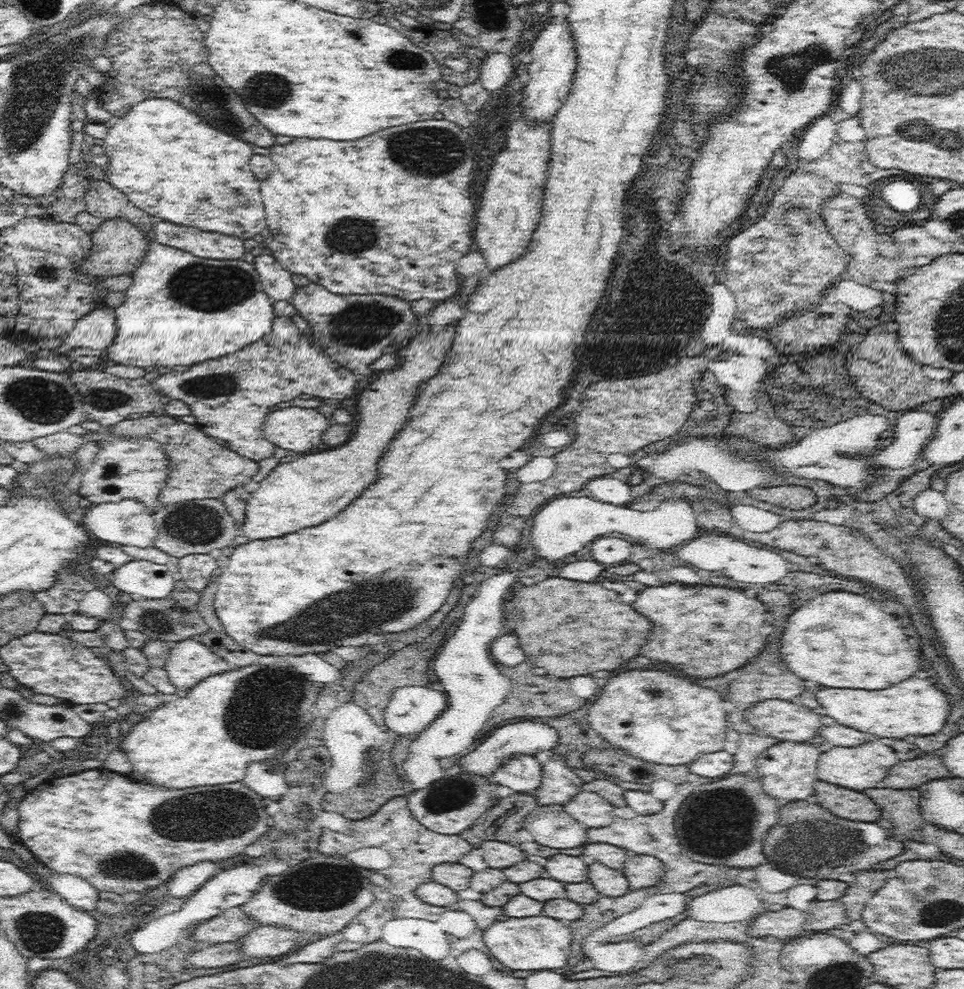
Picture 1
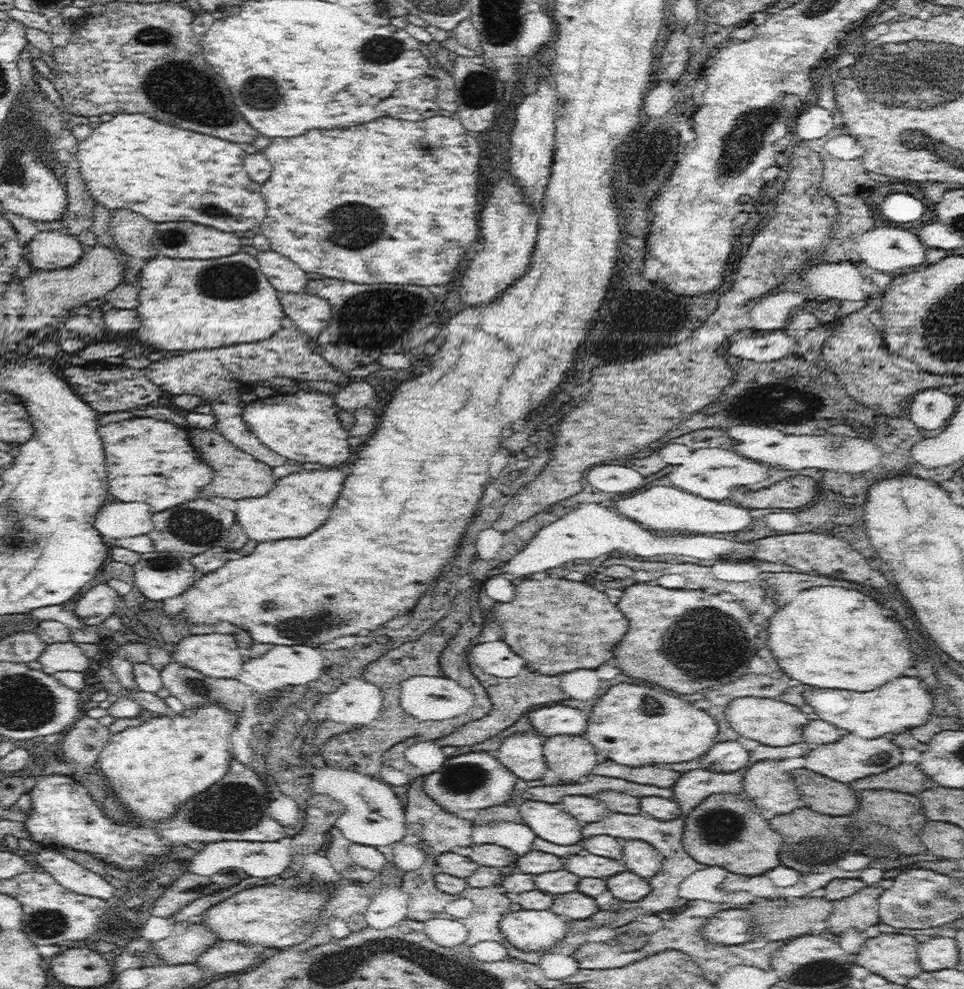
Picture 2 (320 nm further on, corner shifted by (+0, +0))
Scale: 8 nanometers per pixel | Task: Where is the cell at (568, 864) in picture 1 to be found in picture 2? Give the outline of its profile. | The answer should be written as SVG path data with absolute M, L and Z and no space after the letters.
M589 853L586 856L573 855L563 858L565 869L576 874L580 878L607 878L614 876L620 872L625 872L627 869L618 859L606 858Z

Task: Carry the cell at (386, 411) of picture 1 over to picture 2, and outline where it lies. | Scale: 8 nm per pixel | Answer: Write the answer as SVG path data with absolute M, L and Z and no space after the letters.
M332 468L332 472L321 469L316 472L296 472L290 476L284 474L275 480L272 490L265 496L242 498L236 502L235 518L248 538L258 543L282 538L304 538L320 528L330 516L330 508L342 492L344 478L346 474L336 468Z

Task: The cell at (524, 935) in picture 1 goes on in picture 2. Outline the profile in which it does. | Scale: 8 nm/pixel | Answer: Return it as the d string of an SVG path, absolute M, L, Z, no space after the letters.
M548 910L504 911L498 928L514 947L530 952L548 950L567 933L568 920Z

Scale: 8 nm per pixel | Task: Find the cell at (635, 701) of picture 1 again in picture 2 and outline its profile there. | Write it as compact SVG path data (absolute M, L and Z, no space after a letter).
M616 684L610 690L601 692L593 704L585 730L586 739L594 750L607 759L628 766L671 765L677 762L688 762L702 756L716 742L718 725L713 715L704 709L696 708L678 696L668 694L668 689L661 686L636 686L636 684Z

